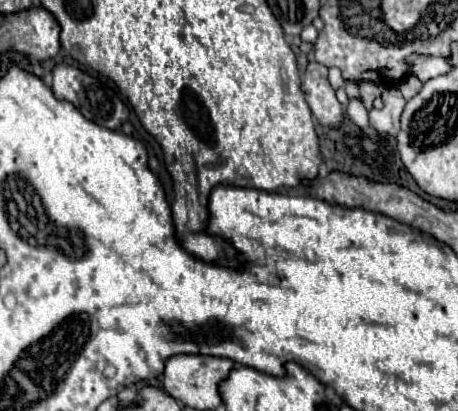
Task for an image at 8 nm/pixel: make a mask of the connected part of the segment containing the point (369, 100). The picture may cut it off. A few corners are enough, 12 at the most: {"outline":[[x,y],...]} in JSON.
{"outline":[[375,82],[359,86],[365,108],[373,108],[373,100],[381,96],[383,86]]}

